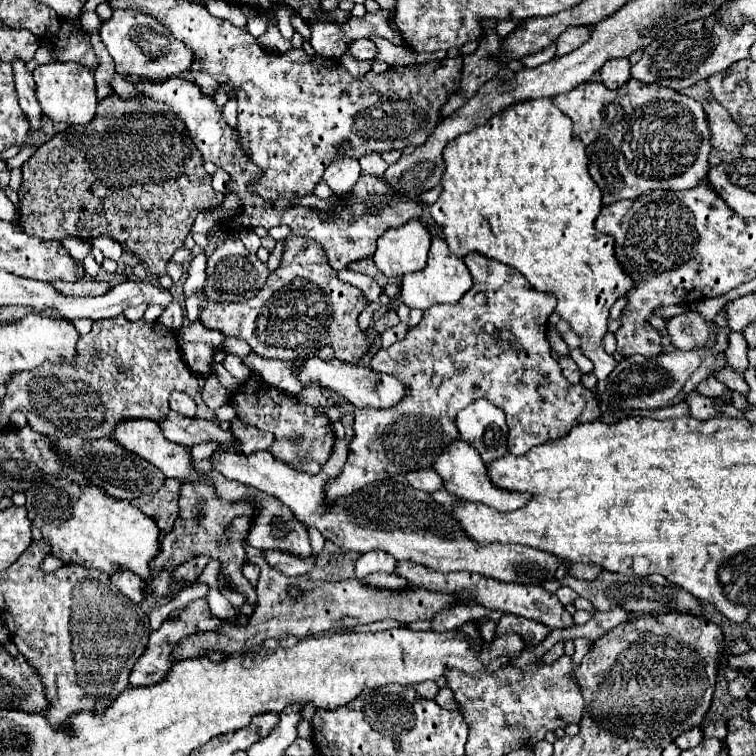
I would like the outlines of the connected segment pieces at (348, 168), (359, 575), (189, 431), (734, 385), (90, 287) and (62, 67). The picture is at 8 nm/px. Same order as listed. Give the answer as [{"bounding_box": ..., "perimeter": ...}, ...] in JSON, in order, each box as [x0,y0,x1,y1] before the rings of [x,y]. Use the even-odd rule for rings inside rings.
[{"bounding_box":[323,158,361,196],"perimeter":[[[337,158],[325,168],[323,180],[329,184],[333,194],[341,196],[341,194],[349,192],[349,188],[359,180],[359,172],[361,172],[361,168],[359,168],[357,160]]]},{"bounding_box":[355,550,397,580],"perimeter":[[[375,550],[375,552],[367,552],[367,554],[361,554],[359,560],[357,560],[357,568],[355,568],[355,578],[357,580],[365,580],[369,574],[375,574],[375,572],[383,572],[383,574],[393,574],[397,566],[397,560],[381,550]]]},{"bounding_box":[159,410,235,448],"perimeter":[[[173,410],[169,414],[165,414],[165,418],[159,422],[159,428],[169,442],[175,442],[175,444],[181,444],[187,448],[201,444],[201,442],[209,442],[209,440],[215,440],[221,446],[225,442],[235,442],[231,432],[221,430],[215,422],[187,418]]]},{"bounding_box":[715,368,749,396],"perimeter":[[[723,368],[723,370],[721,370],[719,374],[715,374],[715,376],[717,376],[717,380],[721,380],[729,390],[735,390],[735,392],[739,392],[741,396],[747,396],[749,388],[747,388],[747,384],[743,382],[743,376],[737,374],[735,370]]]},{"bounding_box":[49,278,111,296],"perimeter":[[[85,278],[81,282],[53,280],[49,284],[53,288],[57,288],[61,294],[67,294],[67,296],[101,296],[111,288],[107,282],[97,282],[97,280],[91,280],[91,278]]]},{"bounding_box":[33,62,97,124],"perimeter":[[[49,62],[37,66],[33,72],[37,84],[37,100],[41,102],[43,114],[57,124],[87,124],[95,116],[97,96],[95,96],[95,80],[93,72],[77,62]]]}]

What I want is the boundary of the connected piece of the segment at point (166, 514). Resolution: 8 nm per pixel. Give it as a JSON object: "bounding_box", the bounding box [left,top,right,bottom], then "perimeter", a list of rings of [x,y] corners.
{"bounding_box":[131,478,181,534],"perimeter":[[[171,478],[171,480],[165,480],[165,484],[159,492],[147,494],[147,500],[137,498],[137,500],[131,500],[131,504],[137,506],[149,518],[153,518],[157,528],[161,530],[161,534],[167,534],[173,528],[173,522],[179,512],[179,508],[177,508],[179,488],[181,488],[181,482],[177,482],[177,478]]]}

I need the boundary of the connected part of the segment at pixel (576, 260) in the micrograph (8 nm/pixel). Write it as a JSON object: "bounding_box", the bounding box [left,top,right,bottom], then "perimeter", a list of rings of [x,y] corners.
{"bounding_box":[429,98,633,380],"perimeter":[[[541,98],[541,100],[529,100],[529,102],[521,102],[521,104],[515,104],[515,106],[509,106],[509,110],[503,110],[501,114],[493,116],[487,124],[483,126],[477,126],[473,132],[467,132],[467,134],[461,134],[455,142],[451,142],[447,148],[445,148],[445,174],[443,174],[443,192],[439,196],[439,200],[429,208],[431,210],[431,216],[433,220],[443,228],[445,232],[445,242],[449,244],[449,250],[459,256],[459,258],[465,258],[469,252],[479,252],[487,258],[493,258],[497,262],[503,262],[511,268],[515,268],[517,272],[521,272],[529,284],[535,288],[535,290],[541,290],[541,292],[553,292],[555,298],[557,298],[557,306],[555,306],[555,312],[569,322],[571,330],[581,338],[581,344],[579,344],[579,350],[595,364],[595,374],[599,380],[605,380],[613,368],[617,366],[615,358],[611,354],[607,354],[603,350],[603,336],[607,332],[607,320],[609,320],[609,308],[615,304],[615,300],[619,296],[625,296],[631,288],[633,288],[633,280],[629,274],[623,272],[619,260],[615,258],[615,242],[611,236],[607,234],[601,234],[597,228],[595,228],[595,218],[601,210],[601,190],[599,186],[593,182],[593,178],[589,176],[587,172],[587,156],[585,156],[585,146],[581,140],[573,138],[571,136],[571,120],[561,114],[561,110],[557,110],[551,102],[551,98]]]}

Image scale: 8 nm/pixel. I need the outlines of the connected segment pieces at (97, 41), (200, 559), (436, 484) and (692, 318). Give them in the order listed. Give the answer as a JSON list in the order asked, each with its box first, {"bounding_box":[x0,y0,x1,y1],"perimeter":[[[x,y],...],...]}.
[{"bounding_box":[91,30,115,70],"perimeter":[[[99,30],[91,33],[91,44],[99,60],[99,66],[96,70],[115,70],[113,59],[100,38]]]},{"bounding_box":[173,556,209,582],"perimeter":[[[197,556],[189,562],[185,562],[183,566],[179,566],[175,572],[173,572],[173,578],[185,578],[185,582],[193,582],[193,578],[199,578],[199,574],[203,572],[203,568],[207,566],[209,558],[207,556]]]},{"bounding_box":[393,468,443,492],"perimeter":[[[429,468],[429,470],[413,470],[409,474],[401,474],[401,476],[395,476],[393,478],[395,482],[401,482],[405,486],[411,486],[411,488],[417,488],[417,490],[423,490],[423,492],[433,492],[433,490],[439,490],[443,488],[443,480],[439,478],[439,474]]]},{"bounding_box":[667,312,713,350],"perimeter":[[[687,312],[675,316],[675,320],[667,322],[667,332],[671,338],[671,344],[677,350],[693,350],[697,346],[703,346],[709,340],[713,324],[707,322],[697,312]]]}]

